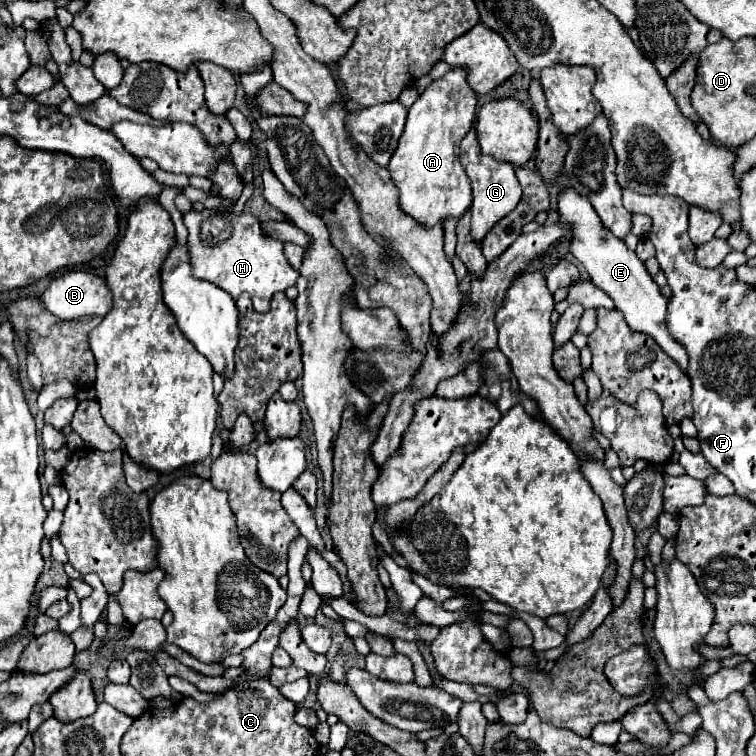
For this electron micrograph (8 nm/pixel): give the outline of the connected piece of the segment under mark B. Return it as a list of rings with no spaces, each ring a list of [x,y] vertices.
[[[70,271],[50,283],[42,301],[44,301],[46,309],[60,319],[78,319],[78,317],[86,317],[86,315],[104,317],[112,307],[112,293],[102,277],[98,277],[94,273],[86,273],[86,271]]]

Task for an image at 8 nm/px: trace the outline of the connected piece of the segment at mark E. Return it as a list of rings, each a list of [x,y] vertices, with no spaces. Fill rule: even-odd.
[[[566,187],[558,195],[558,213],[560,213],[560,223],[570,229],[570,253],[584,265],[588,271],[590,279],[594,285],[598,285],[602,291],[606,291],[614,303],[616,309],[622,311],[626,323],[630,325],[632,331],[646,333],[652,337],[678,365],[682,371],[686,371],[688,365],[688,355],[684,347],[680,347],[666,329],[666,305],[668,299],[660,293],[660,287],[650,279],[646,265],[636,257],[634,251],[626,247],[622,239],[616,239],[610,231],[604,229],[600,223],[600,217],[596,215],[592,203],[588,197],[580,195],[578,191],[572,191],[572,187]]]

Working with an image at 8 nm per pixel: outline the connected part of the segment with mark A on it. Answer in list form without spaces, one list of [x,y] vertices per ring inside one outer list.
[[[452,69],[442,79],[432,81],[408,109],[406,127],[388,163],[388,171],[400,193],[400,209],[424,227],[444,223],[448,217],[460,219],[472,203],[470,183],[458,161],[458,145],[474,125],[476,105],[476,93],[468,87],[464,71]]]

